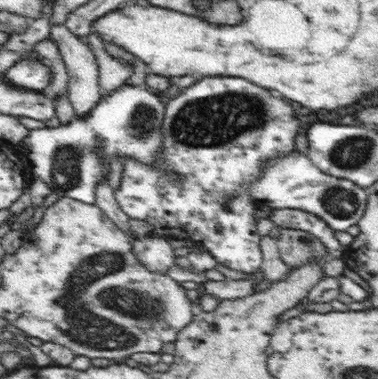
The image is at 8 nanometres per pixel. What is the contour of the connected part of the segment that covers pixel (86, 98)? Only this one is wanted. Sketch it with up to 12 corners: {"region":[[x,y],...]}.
{"region":[[64,24],[49,39],[77,118],[103,97],[95,54]]}

